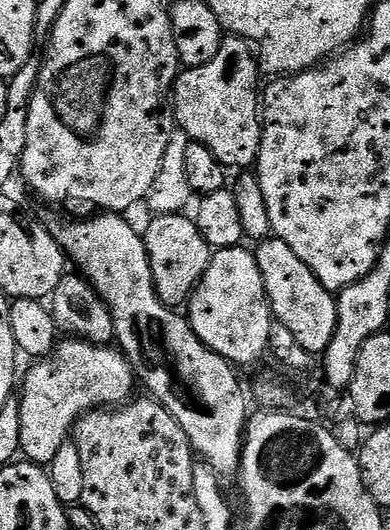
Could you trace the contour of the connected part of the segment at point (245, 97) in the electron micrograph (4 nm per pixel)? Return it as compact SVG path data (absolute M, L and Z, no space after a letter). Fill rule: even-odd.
M233 36L223 37L220 48L212 60L203 66L191 66L179 73L174 81L172 91L172 109L177 129L184 131L191 142L204 144L216 156L222 166L242 172L253 167L258 160L260 144L262 143L262 119L260 117L260 67L256 57L256 50L251 43Z

